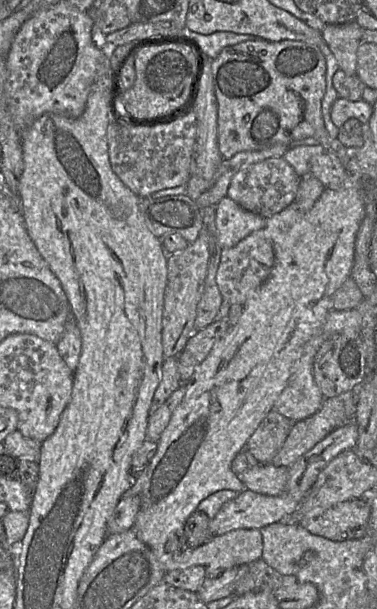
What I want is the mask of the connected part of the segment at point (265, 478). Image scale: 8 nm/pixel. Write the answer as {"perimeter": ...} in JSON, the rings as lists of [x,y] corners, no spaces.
{"perimeter":[[[259,464],[238,475],[239,480],[251,491],[278,496],[285,492],[289,471],[286,466]]]}

